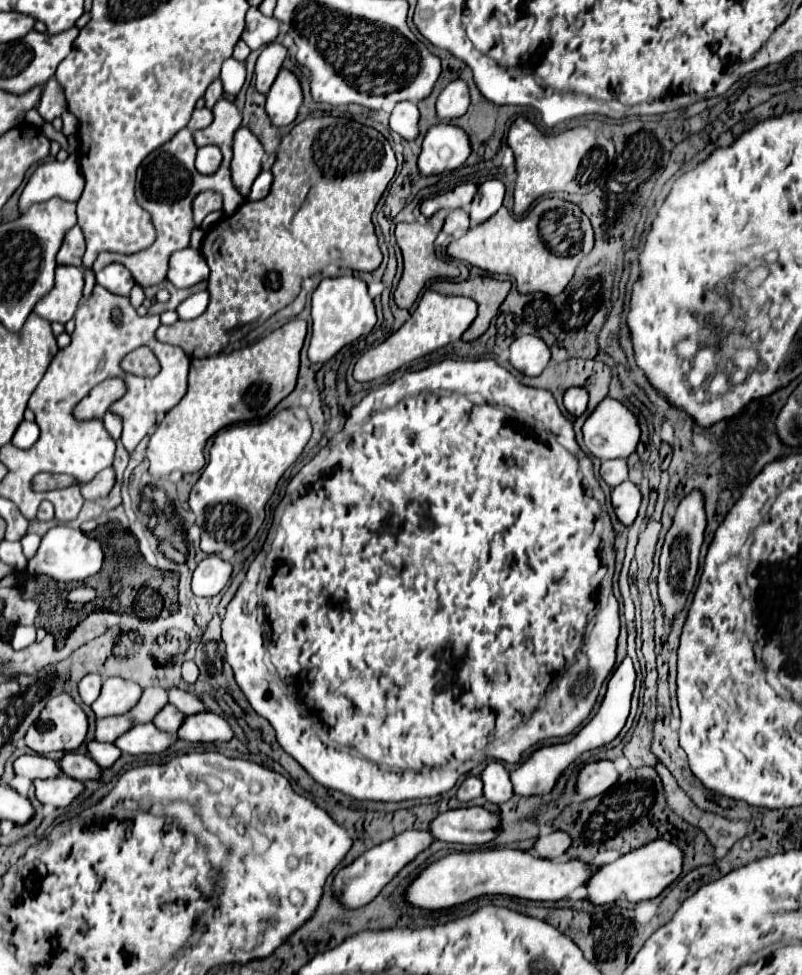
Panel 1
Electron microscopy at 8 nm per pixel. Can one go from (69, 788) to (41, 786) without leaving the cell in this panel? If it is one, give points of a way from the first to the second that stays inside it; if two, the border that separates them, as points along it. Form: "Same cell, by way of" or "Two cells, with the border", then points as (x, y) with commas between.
Same cell, by way of (55, 796)

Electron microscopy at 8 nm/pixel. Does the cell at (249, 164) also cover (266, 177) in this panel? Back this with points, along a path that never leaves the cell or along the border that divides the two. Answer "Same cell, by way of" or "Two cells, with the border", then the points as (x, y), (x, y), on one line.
Two cells, with the border (248, 200), (248, 196), (251, 192), (253, 183), (255, 182), (257, 175), (259, 175), (259, 173), (263, 170)

